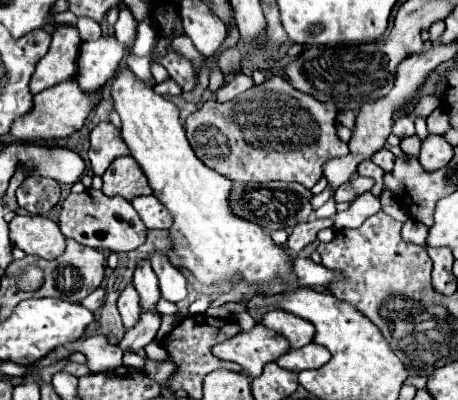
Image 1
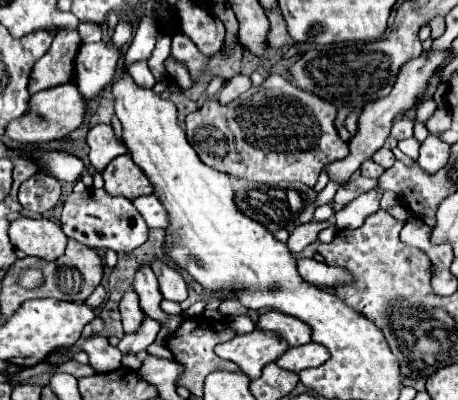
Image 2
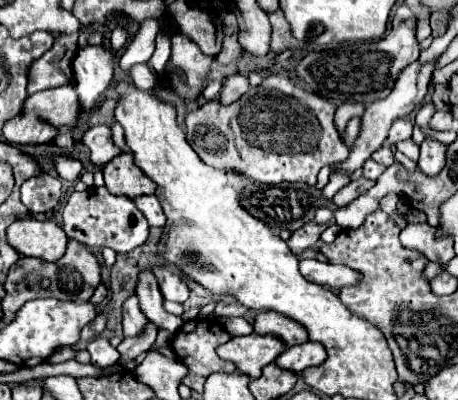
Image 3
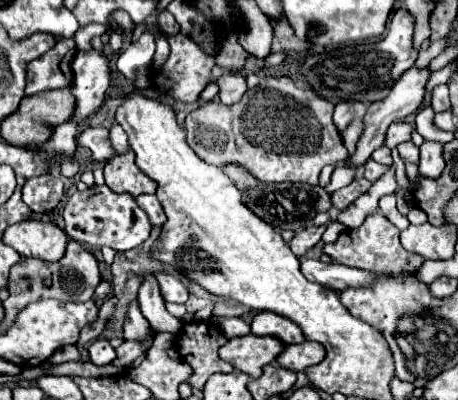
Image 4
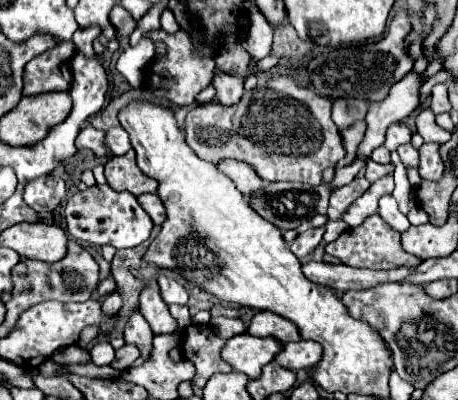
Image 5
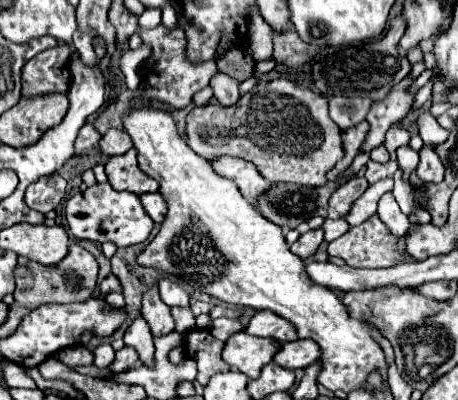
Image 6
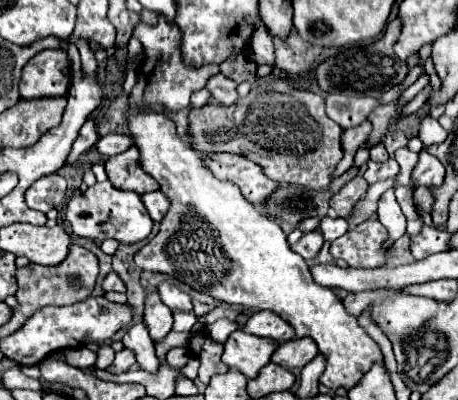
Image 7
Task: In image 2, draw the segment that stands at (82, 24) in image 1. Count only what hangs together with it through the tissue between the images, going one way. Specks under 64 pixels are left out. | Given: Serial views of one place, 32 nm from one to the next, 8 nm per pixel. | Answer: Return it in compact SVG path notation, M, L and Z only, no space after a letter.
M80 22L78 32L80 32L84 42L98 42L98 40L102 40L102 30L94 22Z

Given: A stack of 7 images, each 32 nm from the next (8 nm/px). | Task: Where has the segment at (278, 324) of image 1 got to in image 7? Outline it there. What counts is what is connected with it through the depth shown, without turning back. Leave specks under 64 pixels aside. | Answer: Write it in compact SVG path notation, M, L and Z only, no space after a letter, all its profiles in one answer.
M268 310L252 314L248 318L248 322L242 326L242 330L246 334L272 338L276 342L286 342L286 340L294 338L294 328L288 322L284 322L278 314L272 314Z

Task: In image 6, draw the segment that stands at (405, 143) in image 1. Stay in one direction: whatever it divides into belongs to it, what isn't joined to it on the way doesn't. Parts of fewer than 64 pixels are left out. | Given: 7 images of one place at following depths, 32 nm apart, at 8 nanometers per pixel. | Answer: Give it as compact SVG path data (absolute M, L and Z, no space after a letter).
M404 146L404 148L398 148L396 150L396 156L398 156L398 164L402 170L402 180L410 180L410 172L416 170L416 164L418 164L418 152L414 152L410 146Z

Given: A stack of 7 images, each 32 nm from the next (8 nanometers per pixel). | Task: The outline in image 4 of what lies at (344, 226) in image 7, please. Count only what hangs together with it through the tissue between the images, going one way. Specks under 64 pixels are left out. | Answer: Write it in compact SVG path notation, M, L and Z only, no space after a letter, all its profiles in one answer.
M334 220L334 222L330 222L330 224L326 226L326 232L324 232L322 240L324 240L324 242L334 242L342 230L344 230L344 224L340 224L338 220Z

